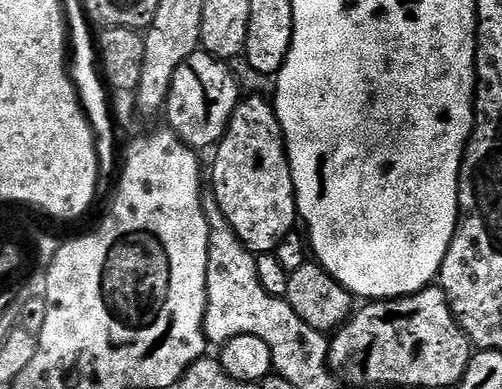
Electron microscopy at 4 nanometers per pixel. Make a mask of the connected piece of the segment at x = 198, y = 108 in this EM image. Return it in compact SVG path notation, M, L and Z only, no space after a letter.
M201 49L186 57L182 65L178 65L170 81L166 104L167 126L190 148L215 148L228 130L230 117L242 98L240 87L228 67L231 66L225 60L215 59L213 55Z

